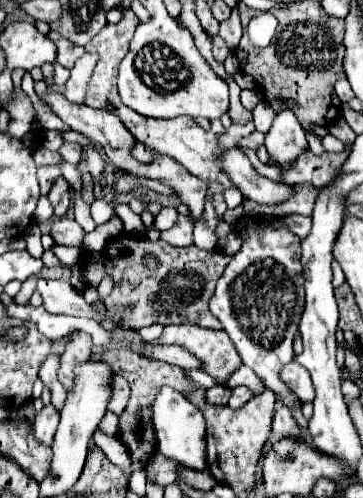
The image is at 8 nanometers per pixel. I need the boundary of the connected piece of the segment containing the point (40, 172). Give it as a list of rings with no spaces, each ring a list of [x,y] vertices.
[[[45,165],[45,167],[39,167],[37,169],[37,179],[39,179],[39,185],[41,185],[41,195],[47,195],[53,181],[59,177],[61,173],[57,173],[57,165]]]

